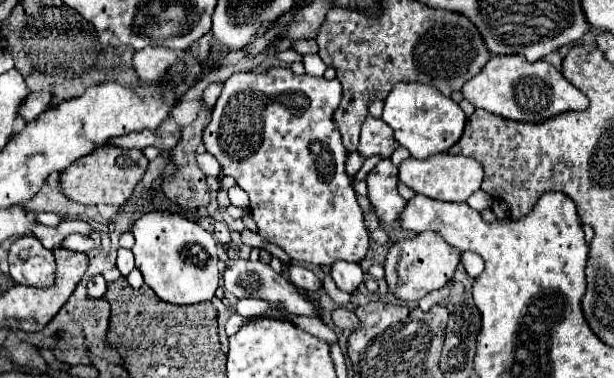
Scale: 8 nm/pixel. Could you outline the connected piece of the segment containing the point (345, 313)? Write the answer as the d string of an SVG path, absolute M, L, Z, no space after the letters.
M334 309L334 311L332 311L332 321L334 321L336 327L340 327L340 329L356 331L356 327L360 327L358 317L356 317L352 311L348 311L348 309Z

